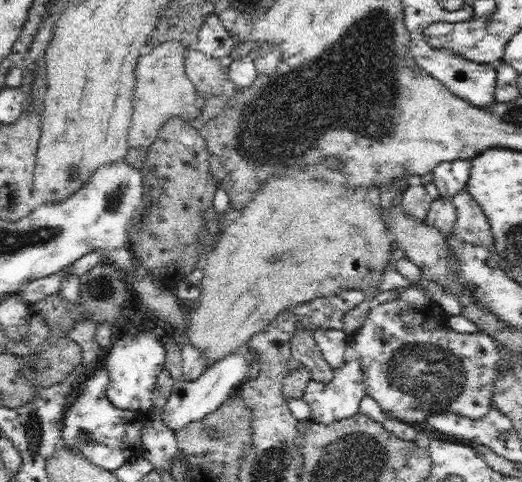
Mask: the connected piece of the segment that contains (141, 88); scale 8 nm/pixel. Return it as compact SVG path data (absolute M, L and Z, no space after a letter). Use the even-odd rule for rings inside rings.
M168 40L154 45L148 54L138 57L133 116L128 134L129 149L148 151L160 128L170 119L181 118L191 122L201 116L202 112L195 103L194 83L189 80L184 64L188 48L181 42Z

